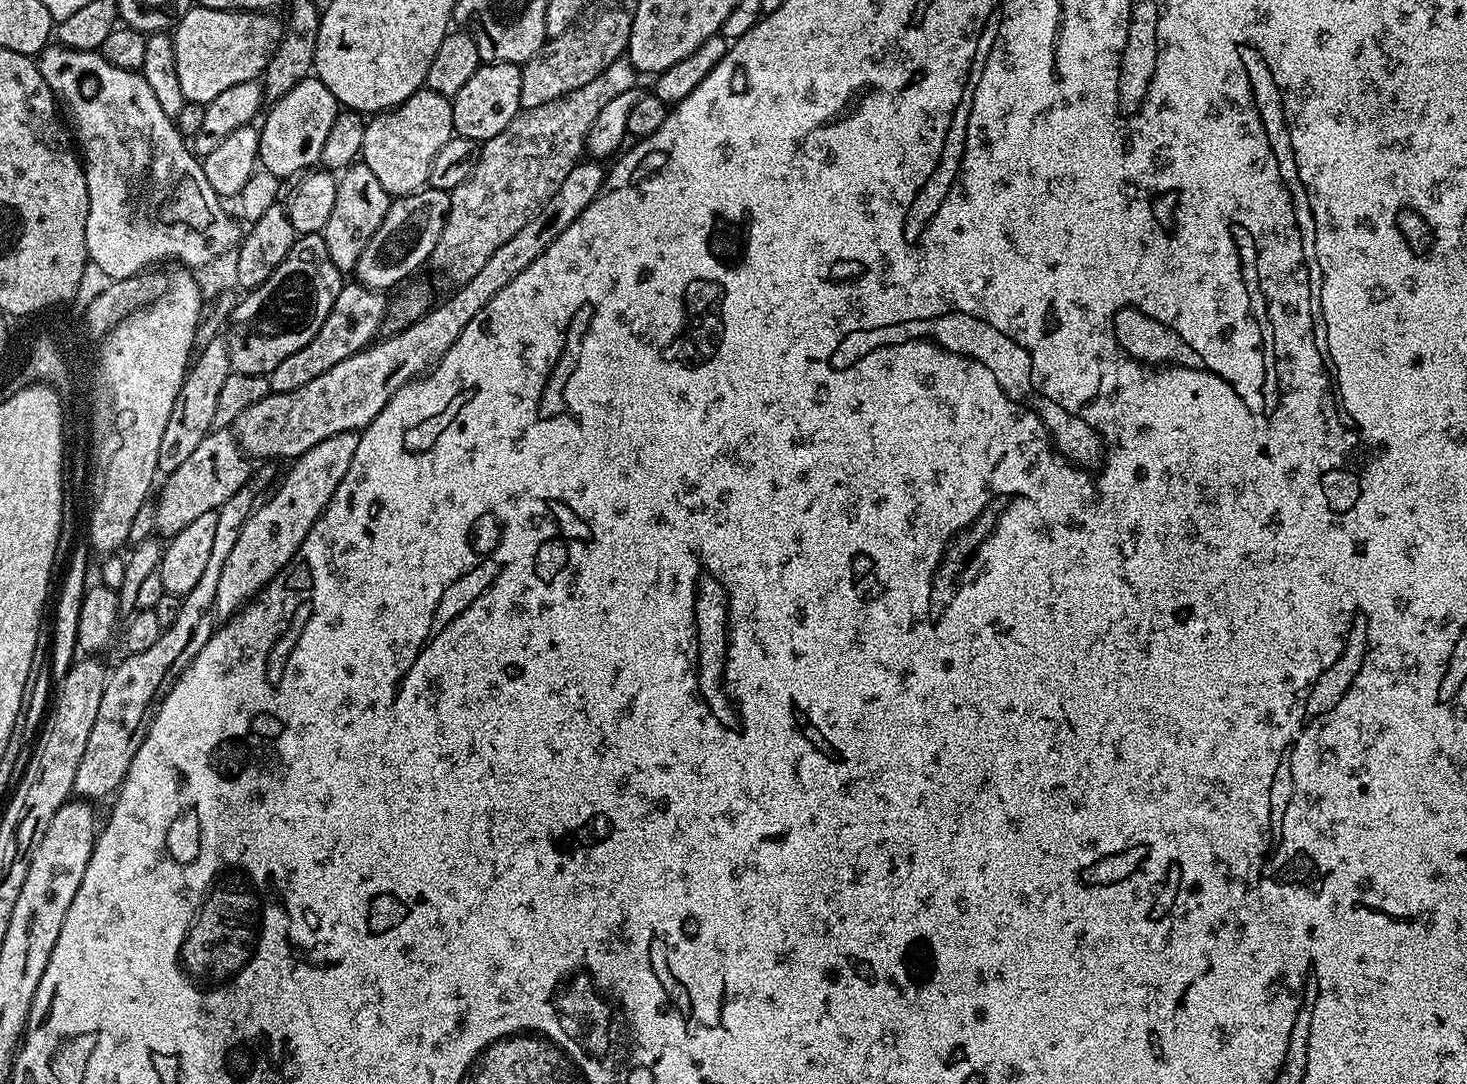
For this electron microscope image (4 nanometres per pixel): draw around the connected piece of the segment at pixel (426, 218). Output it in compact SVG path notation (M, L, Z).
M425 186L418 192L395 197L388 205L382 226L374 230L370 242L366 242L358 258L354 269L355 279L366 287L377 290L395 289L403 285L411 272L416 272L423 264L429 263L447 217L448 193L437 188Z

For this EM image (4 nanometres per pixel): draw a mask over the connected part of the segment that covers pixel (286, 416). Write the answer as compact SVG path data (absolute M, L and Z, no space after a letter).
M591 158L576 164L566 174L566 182L554 190L554 194L539 210L510 238L510 242L502 242L494 254L486 261L486 266L470 278L470 282L459 285L449 300L440 305L429 307L428 311L405 328L393 331L392 336L377 339L361 352L355 352L350 358L338 362L326 374L318 374L306 386L298 386L298 390L289 392L272 392L262 402L254 402L233 422L230 429L240 444L240 450L245 456L255 458L260 462L272 462L279 456L295 458L306 454L310 446L318 446L326 438L343 432L359 433L368 424L382 414L382 406L394 398L394 394L402 386L427 373L454 346L454 342L470 326L470 318L482 310L506 286L506 282L514 282L534 258L538 258L550 245L594 202L604 184L606 168L603 163Z

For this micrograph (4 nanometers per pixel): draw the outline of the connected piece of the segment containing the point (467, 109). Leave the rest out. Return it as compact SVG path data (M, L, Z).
M481 63L478 70L474 70L473 76L466 81L466 86L458 90L458 94L451 97L452 102L452 126L457 136L465 136L477 142L483 142L494 138L494 134L502 134L506 126L510 126L512 119L522 111L520 107L520 95L522 94L522 68L518 64L486 64Z

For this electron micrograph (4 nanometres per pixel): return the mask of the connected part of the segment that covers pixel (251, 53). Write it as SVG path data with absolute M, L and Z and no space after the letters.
M194 6L185 14L181 20L176 23L174 31L171 33L174 42L174 62L178 62L178 86L182 86L182 94L185 101L190 104L209 104L214 98L218 98L218 94L222 94L222 90L226 90L226 86L238 86L238 82L246 82L263 77L264 68L270 62L270 58L274 54L274 50L280 41L280 33L282 31L281 21L275 20L275 15L267 12L227 12L226 10L214 10L213 8L202 8Z

